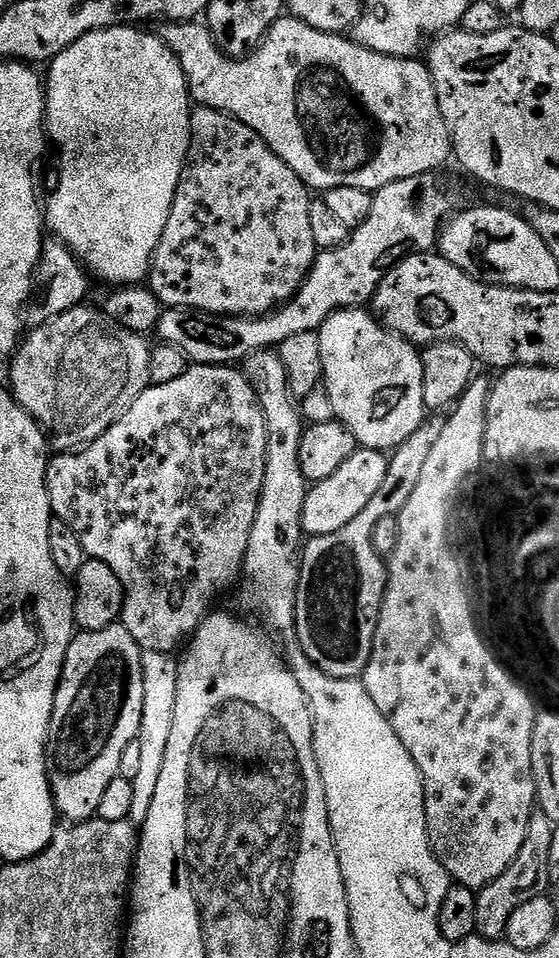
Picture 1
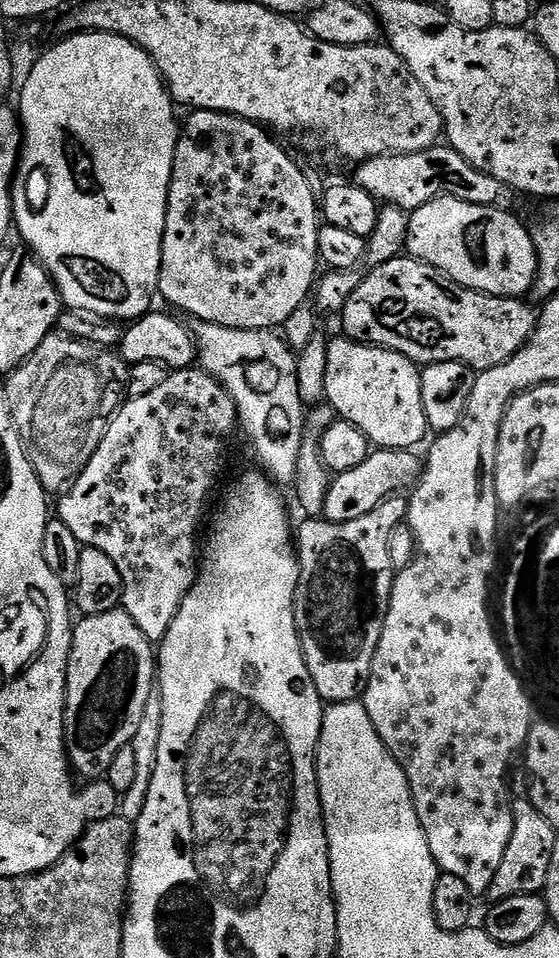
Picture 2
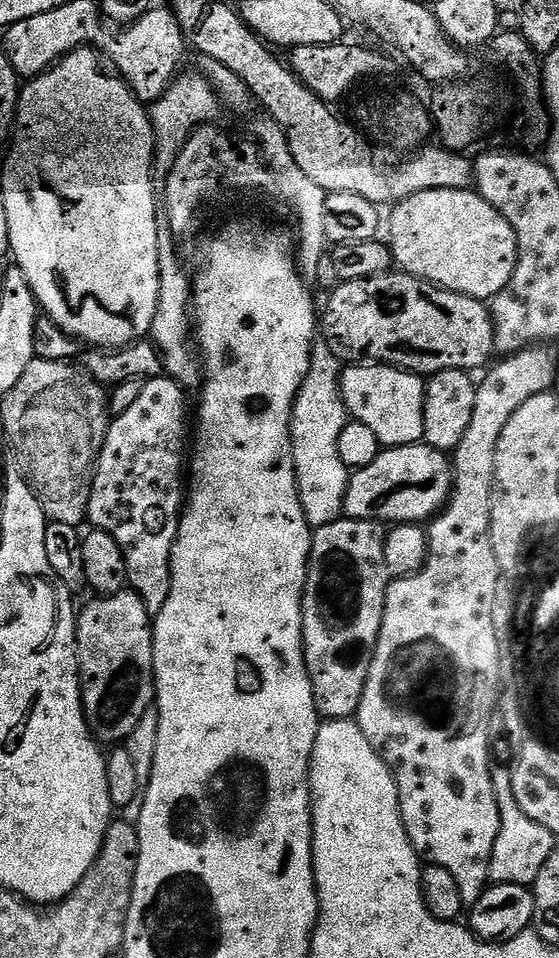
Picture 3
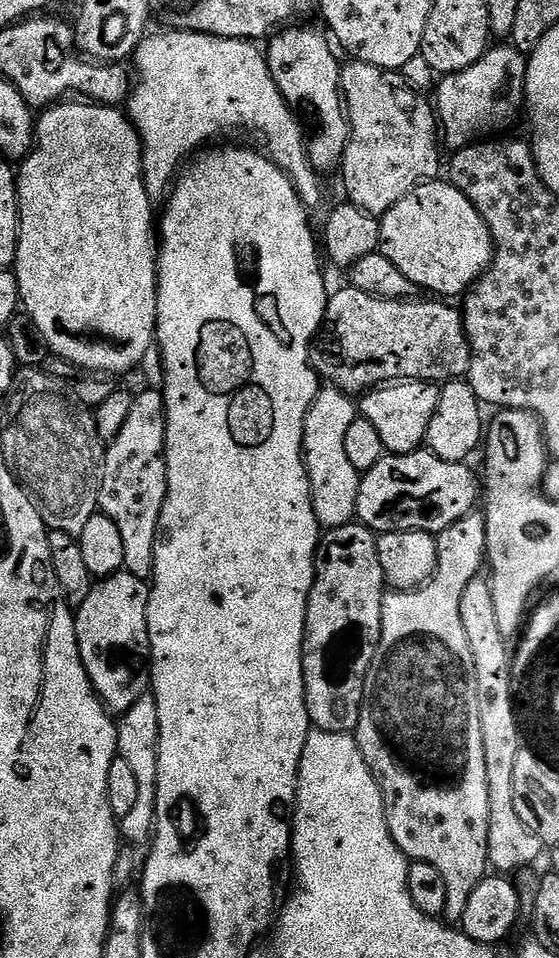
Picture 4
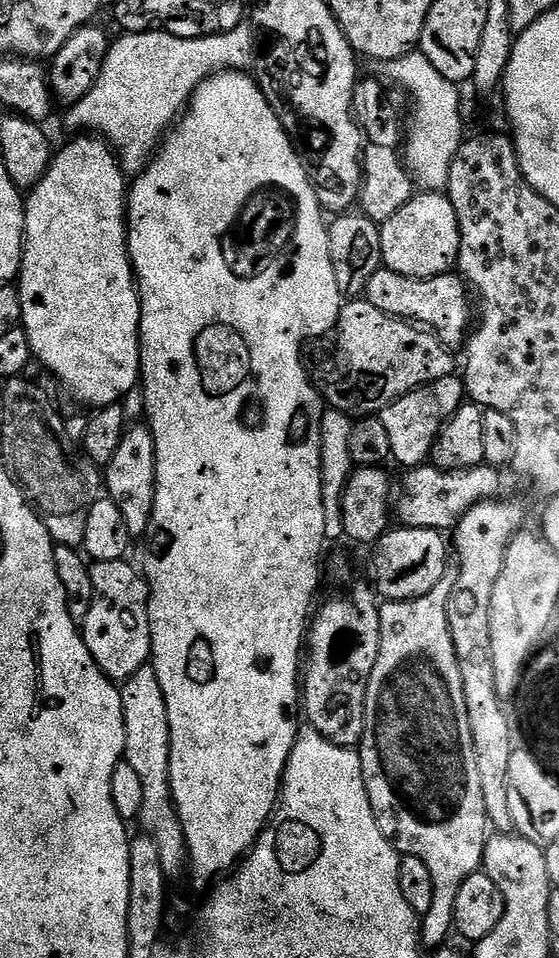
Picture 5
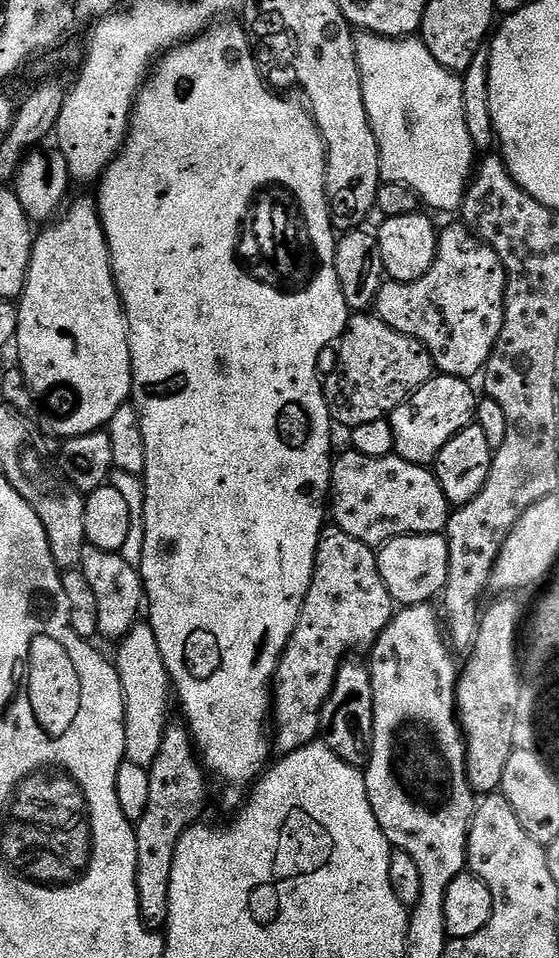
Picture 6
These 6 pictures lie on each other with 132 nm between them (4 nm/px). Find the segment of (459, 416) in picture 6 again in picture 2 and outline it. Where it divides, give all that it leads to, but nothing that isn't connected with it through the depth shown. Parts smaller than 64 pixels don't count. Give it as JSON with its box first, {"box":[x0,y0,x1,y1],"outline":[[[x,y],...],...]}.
{"box":[325,338,430,450],"outline":[[[347,338],[333,339],[328,346],[326,354],[326,374],[325,374],[325,397],[327,403],[335,412],[335,415],[341,420],[349,420],[354,422],[354,426],[358,426],[358,430],[362,430],[362,434],[366,434],[366,438],[372,441],[377,449],[381,448],[399,448],[401,450],[412,450],[424,440],[424,435],[429,435],[430,429],[426,422],[426,410],[422,410],[422,382],[420,381],[421,369],[411,360],[397,352],[391,352],[388,348],[377,348],[374,344],[361,344],[353,342]]]}

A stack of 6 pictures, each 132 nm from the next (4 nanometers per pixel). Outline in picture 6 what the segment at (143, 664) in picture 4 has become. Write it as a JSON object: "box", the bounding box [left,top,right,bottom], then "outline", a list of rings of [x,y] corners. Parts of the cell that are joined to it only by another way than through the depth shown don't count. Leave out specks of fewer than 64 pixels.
{"box":[79,543,146,642],"outline":[[[87,543],[82,550],[79,571],[86,574],[90,586],[94,589],[94,599],[98,602],[98,633],[112,642],[119,640],[141,619],[146,604],[144,582],[137,568],[130,566],[126,558],[118,552],[98,550]]]}

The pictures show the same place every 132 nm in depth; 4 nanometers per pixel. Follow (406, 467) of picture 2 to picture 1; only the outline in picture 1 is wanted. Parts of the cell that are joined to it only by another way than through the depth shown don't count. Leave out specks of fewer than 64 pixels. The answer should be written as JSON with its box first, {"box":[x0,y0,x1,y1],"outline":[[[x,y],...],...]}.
{"box":[301,447,389,537],"outline":[[[357,447],[356,453],[330,478],[315,481],[309,487],[308,497],[302,510],[301,529],[309,537],[322,534],[334,534],[334,530],[342,530],[346,522],[351,522],[361,510],[366,510],[366,502],[378,494],[378,486],[382,486],[386,478],[389,457],[383,451],[374,448]]]}

